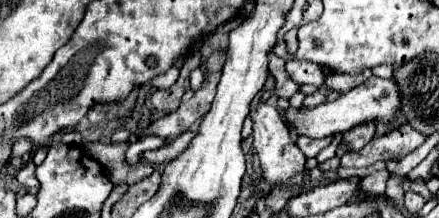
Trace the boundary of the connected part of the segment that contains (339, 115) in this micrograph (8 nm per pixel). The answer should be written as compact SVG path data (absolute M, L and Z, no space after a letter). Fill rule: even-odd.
M370 76L366 82L352 88L350 92L338 96L332 102L322 102L314 108L304 108L304 106L302 108L286 108L284 120L290 124L290 128L298 136L326 138L336 132L348 132L352 126L358 126L368 120L390 120L398 110L400 110L400 98L398 98L396 84L392 80L382 80L382 78Z

